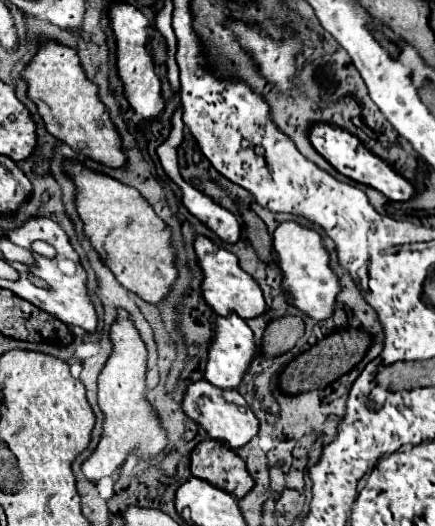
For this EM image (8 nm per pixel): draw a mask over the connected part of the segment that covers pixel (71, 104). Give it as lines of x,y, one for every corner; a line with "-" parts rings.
42,41
38,55
24,69
24,79
28,81
28,97
38,105
38,113
44,119
46,129
56,139
106,167
118,169
126,165
122,137
112,123
110,113
106,113
106,105
98,97
98,85
86,77
74,49
54,41

